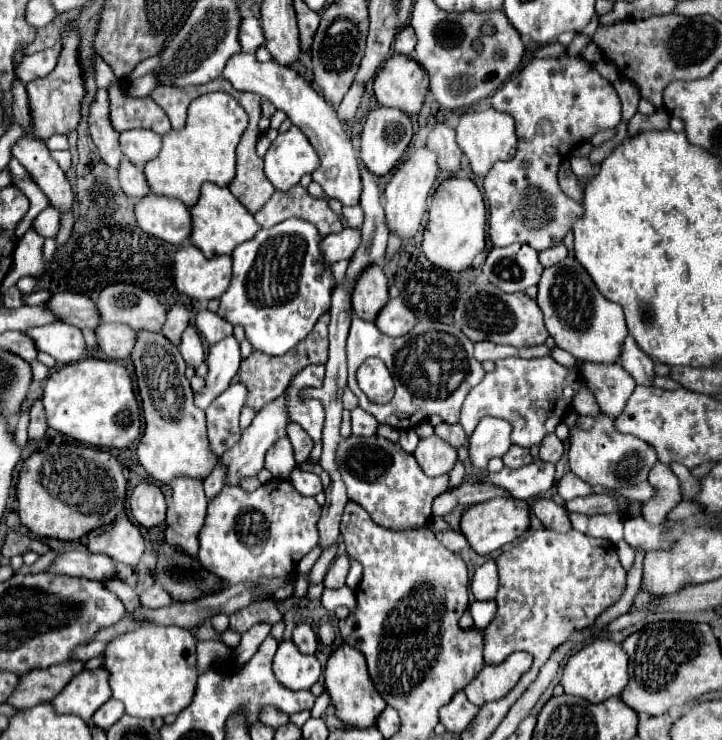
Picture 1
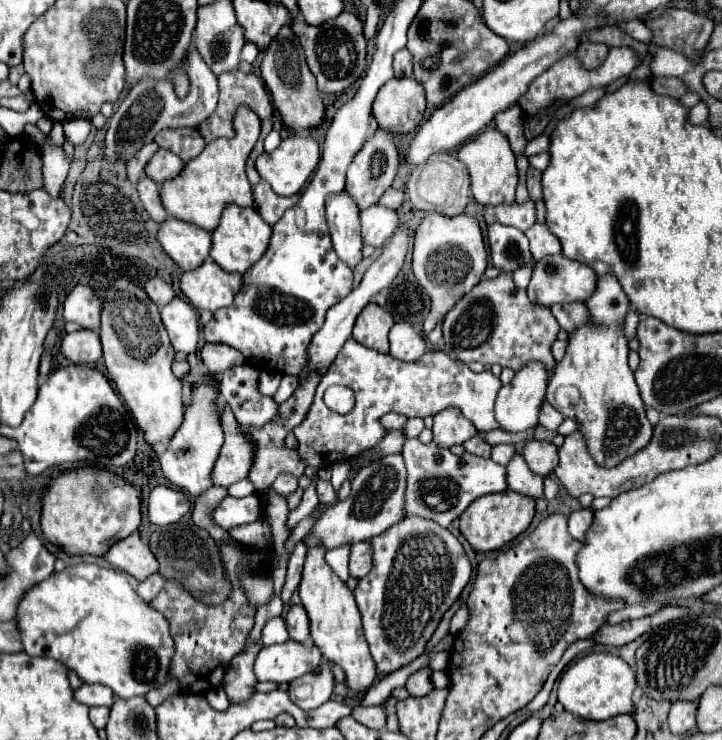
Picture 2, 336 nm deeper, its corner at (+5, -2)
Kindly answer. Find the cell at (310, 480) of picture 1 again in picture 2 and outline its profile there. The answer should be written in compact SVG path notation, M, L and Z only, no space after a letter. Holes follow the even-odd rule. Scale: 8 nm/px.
M318 480L316 482L316 494L320 498L322 504L334 504L336 502L336 494L334 494L334 488L330 482L326 480Z

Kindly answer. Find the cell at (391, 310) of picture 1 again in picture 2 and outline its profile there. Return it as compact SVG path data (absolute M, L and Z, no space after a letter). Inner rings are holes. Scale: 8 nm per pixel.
M400 320L390 330L390 354L398 360L418 360L426 350L426 340L422 334L416 334L414 326L406 320Z

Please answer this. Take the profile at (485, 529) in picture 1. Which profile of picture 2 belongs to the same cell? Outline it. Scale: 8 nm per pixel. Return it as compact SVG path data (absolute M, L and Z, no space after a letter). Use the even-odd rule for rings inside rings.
M512 490L500 492L500 494L488 494L480 496L476 502L472 502L464 514L460 514L460 532L470 542L470 546L476 552L492 552L502 548L504 544L512 542L516 536L520 536L532 522L534 516L534 500L524 498L522 494L516 494Z

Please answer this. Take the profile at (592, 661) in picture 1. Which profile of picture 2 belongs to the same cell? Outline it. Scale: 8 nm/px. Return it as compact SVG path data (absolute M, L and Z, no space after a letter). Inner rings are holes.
M592 652L570 664L562 674L558 682L558 702L566 712L572 712L584 720L606 720L616 714L630 714L634 688L634 670L620 656Z

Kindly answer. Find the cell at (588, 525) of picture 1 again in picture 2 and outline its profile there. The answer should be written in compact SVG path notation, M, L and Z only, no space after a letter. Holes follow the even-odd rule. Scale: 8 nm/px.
M582 508L582 510L572 512L572 514L570 514L570 522L568 522L570 534L572 534L576 540L584 540L588 528L592 526L592 518L594 518L594 508Z

